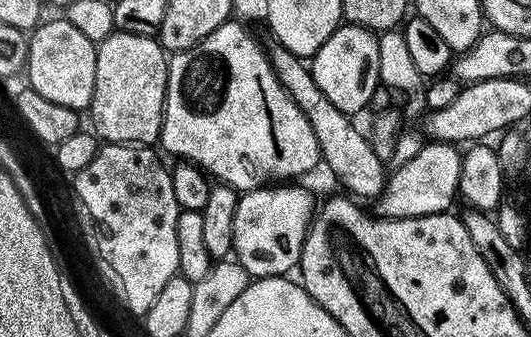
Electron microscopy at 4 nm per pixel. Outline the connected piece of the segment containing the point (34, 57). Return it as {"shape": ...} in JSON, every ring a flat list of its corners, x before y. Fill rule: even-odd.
{"shape":[[61,16,54,22,42,21,36,30,32,31,29,38,29,65,27,67,28,89,34,90,53,104,62,108,69,108,78,112,92,111,95,100,95,76,97,75,97,47,98,43,87,40,75,24,69,22,68,17]]}

